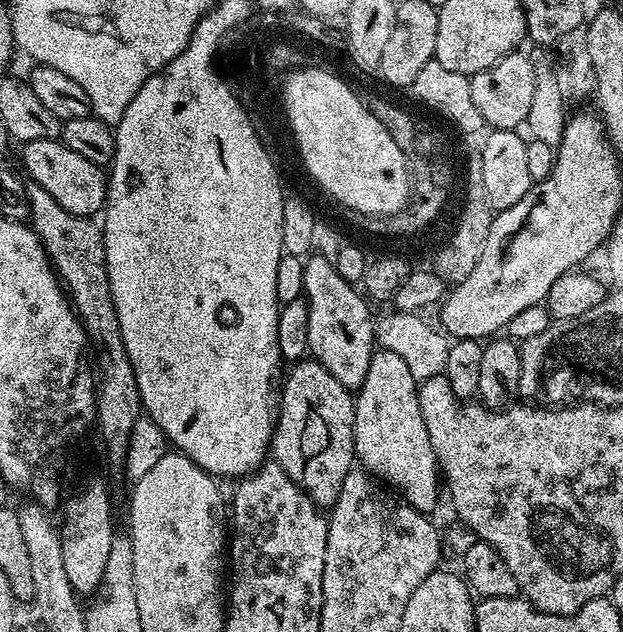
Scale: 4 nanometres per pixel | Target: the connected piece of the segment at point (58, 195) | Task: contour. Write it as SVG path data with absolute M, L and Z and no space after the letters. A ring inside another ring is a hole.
M59 139L32 140L25 143L21 150L21 169L28 175L29 181L40 184L40 188L44 188L44 192L60 204L60 208L78 218L94 218L105 207L108 178L103 167L92 164L92 160L84 160L84 156L72 152L72 148Z

